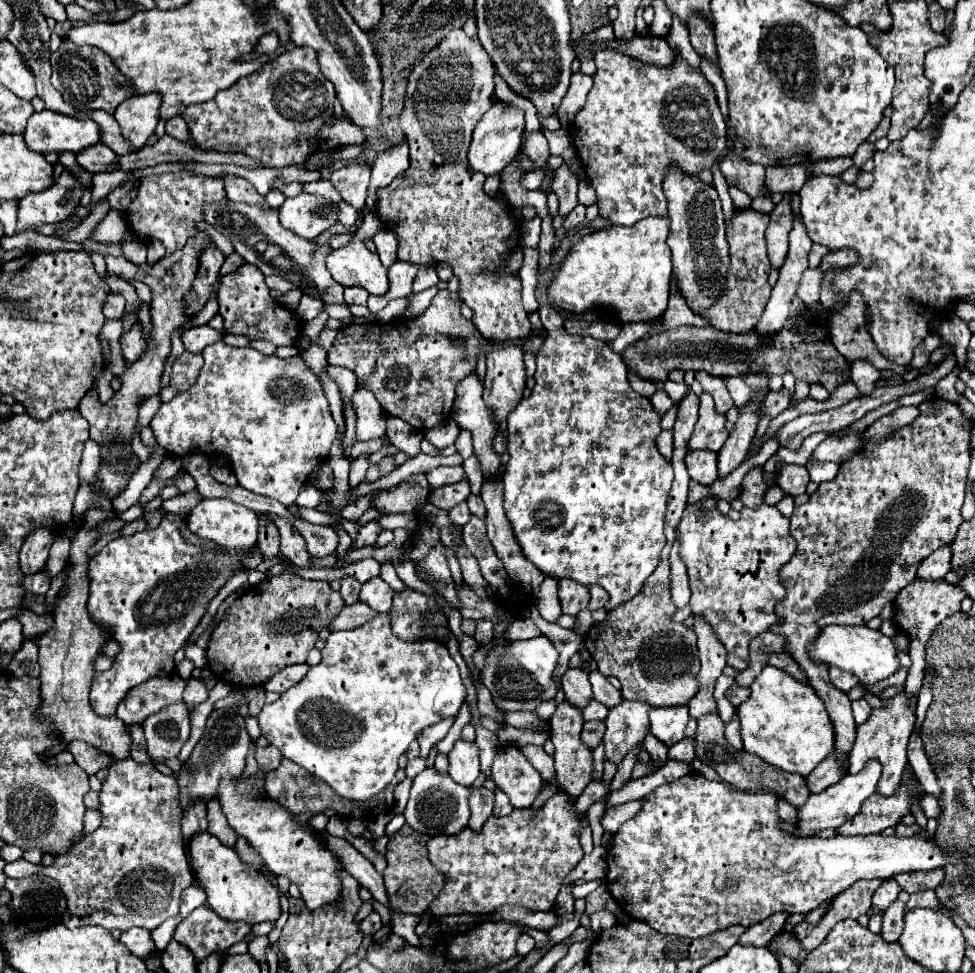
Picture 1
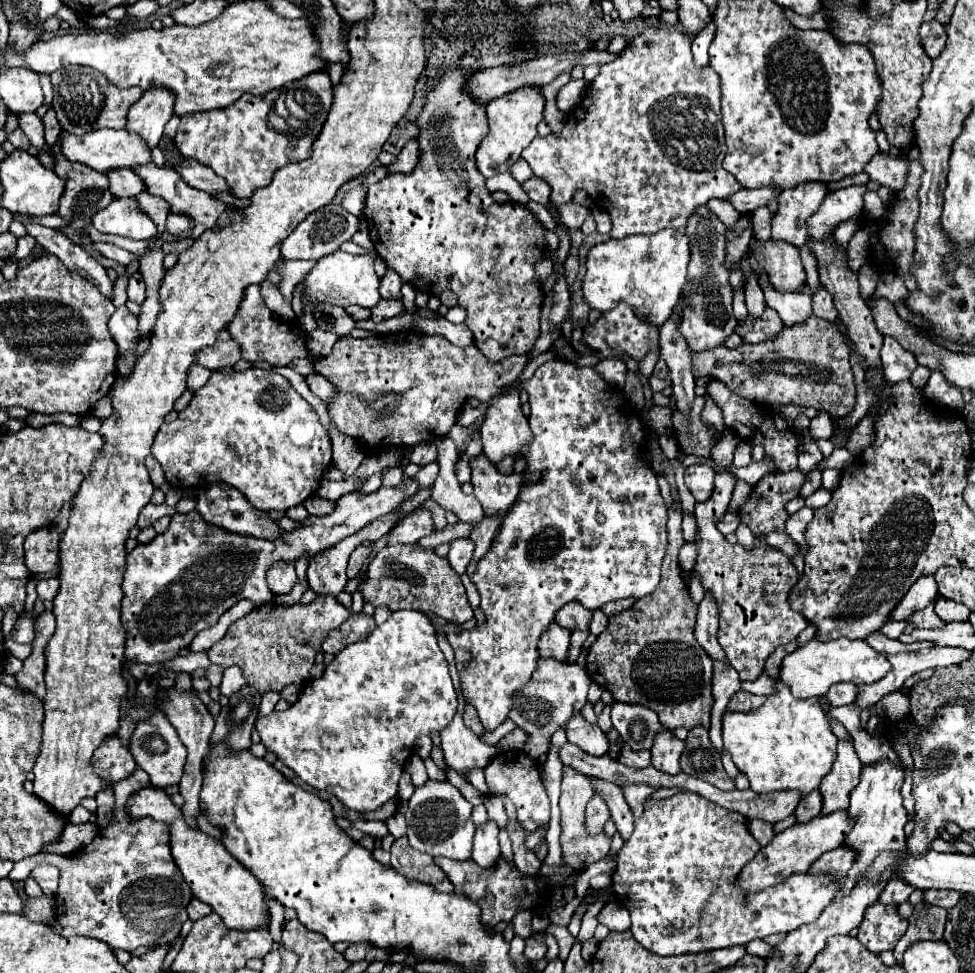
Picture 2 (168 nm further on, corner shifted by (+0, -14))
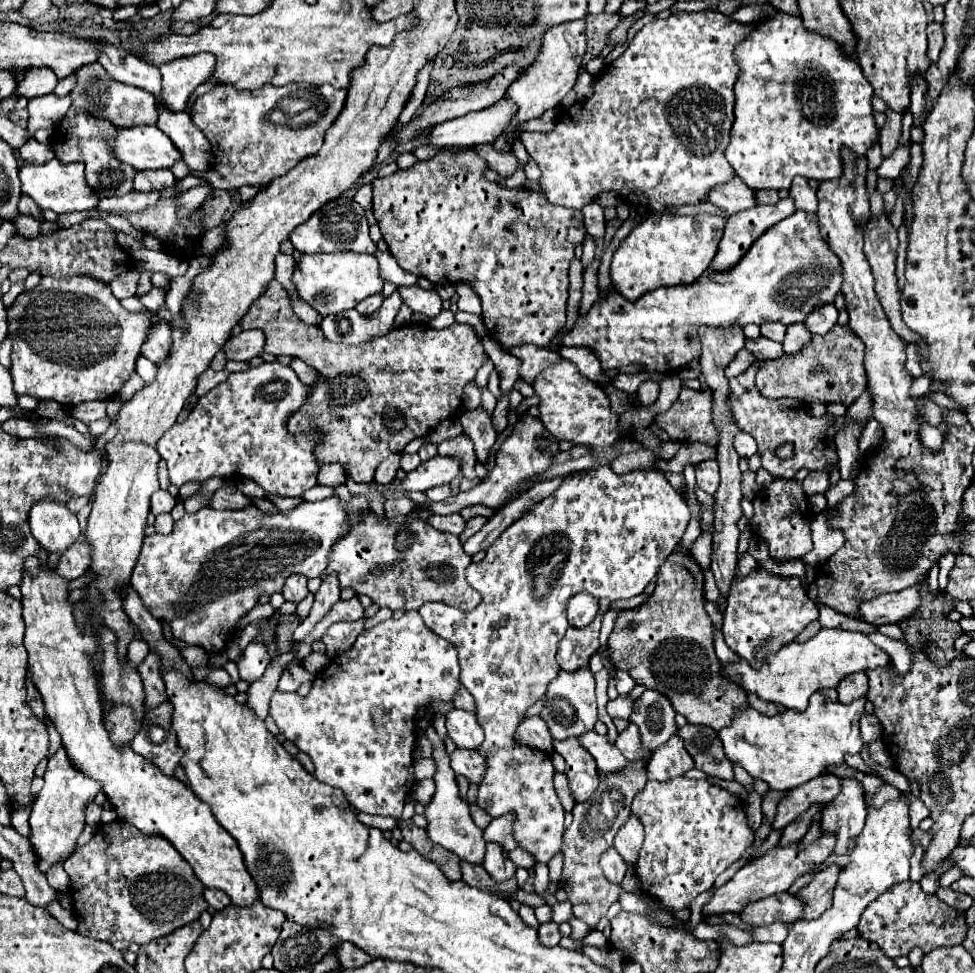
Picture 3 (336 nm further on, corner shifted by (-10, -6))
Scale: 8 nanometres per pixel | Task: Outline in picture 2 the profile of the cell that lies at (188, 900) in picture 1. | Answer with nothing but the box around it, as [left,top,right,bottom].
[186,898,212,922]

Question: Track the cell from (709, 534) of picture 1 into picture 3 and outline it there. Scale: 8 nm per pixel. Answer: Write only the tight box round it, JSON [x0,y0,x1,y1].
[722,568,818,668]

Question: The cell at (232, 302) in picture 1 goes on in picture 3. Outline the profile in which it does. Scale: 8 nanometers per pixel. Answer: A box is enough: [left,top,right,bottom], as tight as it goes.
[240,280,486,484]

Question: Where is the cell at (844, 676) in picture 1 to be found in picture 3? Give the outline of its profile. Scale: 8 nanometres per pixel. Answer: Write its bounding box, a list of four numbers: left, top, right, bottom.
[836,672,868,704]

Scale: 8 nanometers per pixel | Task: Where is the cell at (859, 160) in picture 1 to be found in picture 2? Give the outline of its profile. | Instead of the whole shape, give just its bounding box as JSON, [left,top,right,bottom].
[864,148,918,192]

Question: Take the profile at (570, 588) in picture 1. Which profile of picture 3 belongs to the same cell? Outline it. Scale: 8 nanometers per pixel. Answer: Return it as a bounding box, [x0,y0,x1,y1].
[568,592,598,628]

